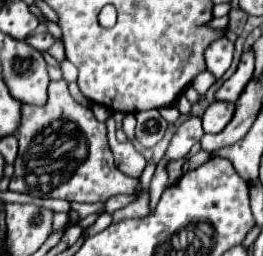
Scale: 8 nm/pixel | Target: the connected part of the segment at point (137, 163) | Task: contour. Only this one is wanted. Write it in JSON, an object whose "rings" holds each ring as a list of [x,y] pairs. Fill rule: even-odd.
{"rings":[[[112,112],[105,124],[109,147],[111,147],[113,157],[115,157],[115,167],[119,167],[123,173],[127,173],[130,177],[139,178],[147,162],[141,153],[135,151],[135,147],[131,143],[117,143],[117,139],[115,139],[117,128],[114,121]]]}

